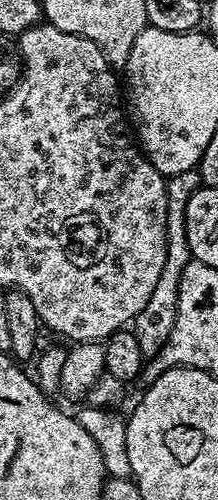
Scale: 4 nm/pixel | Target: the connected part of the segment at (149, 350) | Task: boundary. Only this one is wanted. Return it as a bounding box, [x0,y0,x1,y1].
[134,171,202,358]

